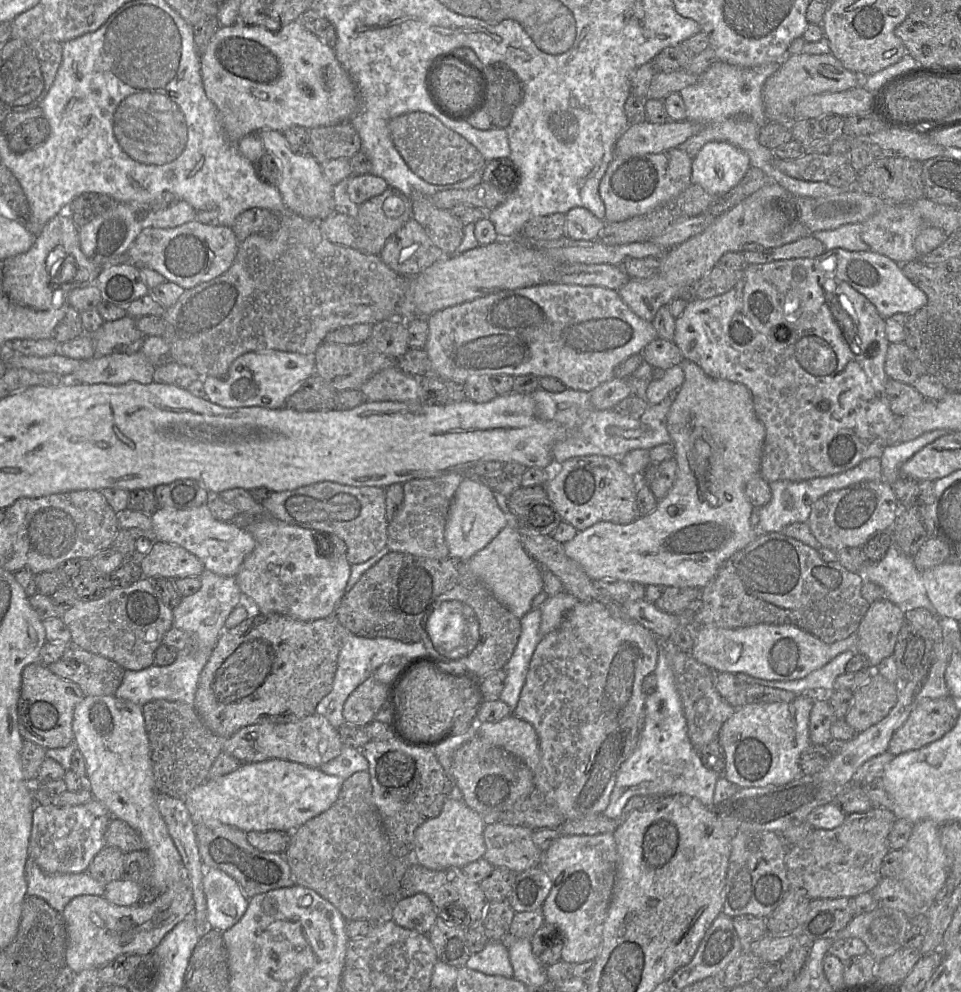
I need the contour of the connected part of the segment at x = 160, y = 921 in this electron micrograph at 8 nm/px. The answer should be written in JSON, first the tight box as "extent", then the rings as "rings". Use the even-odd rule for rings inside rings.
{"extent":[62,872,194,973],"rings":[[[187,872],[187,878],[182,878],[181,880],[179,880],[178,882],[174,883],[172,886],[170,886],[167,890],[165,890],[164,892],[162,892],[157,898],[156,900],[154,900],[153,902],[149,903],[149,904],[135,904],[135,905],[131,905],[131,906],[118,906],[115,904],[110,903],[109,901],[107,901],[104,897],[100,897],[100,896],[94,896],[94,895],[81,895],[81,896],[77,896],[75,898],[73,898],[64,908],[63,912],[62,912],[62,918],[64,920],[65,923],[65,927],[66,927],[66,932],[67,932],[67,943],[66,943],[66,951],[65,951],[65,963],[66,965],[76,973],[79,973],[83,970],[87,970],[87,969],[99,969],[103,966],[105,966],[106,964],[108,964],[109,962],[113,961],[114,959],[116,959],[118,956],[122,955],[122,954],[128,954],[128,953],[134,953],[134,954],[148,954],[151,953],[156,947],[157,945],[161,942],[161,940],[164,938],[164,936],[173,929],[173,927],[178,924],[179,922],[181,922],[182,920],[191,917],[193,918],[193,911],[194,911],[194,902],[193,902],[193,893],[192,893],[192,886],[190,883],[190,880],[188,878],[188,872]]]}

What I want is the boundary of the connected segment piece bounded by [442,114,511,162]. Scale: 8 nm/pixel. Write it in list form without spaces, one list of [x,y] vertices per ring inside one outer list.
[[[444,114],[442,124],[465,138],[487,162],[510,157],[508,134],[504,128],[479,130],[472,127],[468,121],[452,119]]]

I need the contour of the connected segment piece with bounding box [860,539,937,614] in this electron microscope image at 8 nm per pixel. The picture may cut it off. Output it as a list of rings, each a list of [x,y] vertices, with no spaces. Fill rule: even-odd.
[[[892,541],[885,557],[877,563],[867,563],[862,568],[862,576],[866,581],[883,587],[886,599],[903,609],[924,608],[933,614],[937,614],[929,600],[921,577],[921,572],[914,565],[914,558],[906,556]]]

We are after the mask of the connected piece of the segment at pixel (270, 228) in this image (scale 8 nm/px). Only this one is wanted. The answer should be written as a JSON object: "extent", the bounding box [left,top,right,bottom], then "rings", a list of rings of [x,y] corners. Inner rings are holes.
{"extent":[231,209,281,242],"rings":[[[248,209],[236,217],[231,229],[239,242],[254,234],[273,235],[280,227],[281,215],[269,209]]]}

